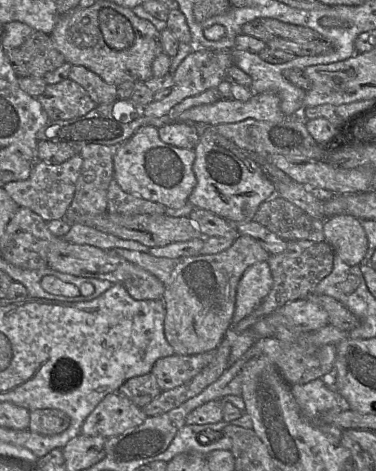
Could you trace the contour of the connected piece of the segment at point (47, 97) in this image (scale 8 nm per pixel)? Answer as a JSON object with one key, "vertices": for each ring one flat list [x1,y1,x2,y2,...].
{"vertices":[[70,79,47,85,37,99,50,121,82,117,97,106,85,89]]}

